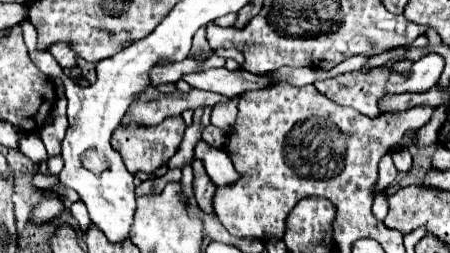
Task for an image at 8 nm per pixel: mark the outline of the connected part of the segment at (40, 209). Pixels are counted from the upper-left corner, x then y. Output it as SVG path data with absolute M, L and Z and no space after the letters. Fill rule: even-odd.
M51 198L51 200L43 200L39 204L35 204L33 208L33 220L35 222L49 222L51 218L55 218L59 212L63 210L63 204L57 200L57 198Z

